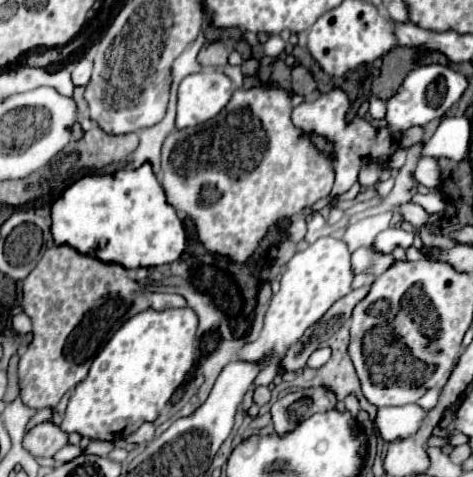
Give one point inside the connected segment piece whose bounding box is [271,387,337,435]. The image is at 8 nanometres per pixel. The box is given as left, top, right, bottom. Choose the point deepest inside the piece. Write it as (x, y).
(289, 410)

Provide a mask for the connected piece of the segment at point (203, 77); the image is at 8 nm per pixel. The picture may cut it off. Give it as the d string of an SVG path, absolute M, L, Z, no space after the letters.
M215 69L187 75L177 93L177 129L187 129L213 119L231 99L231 79Z

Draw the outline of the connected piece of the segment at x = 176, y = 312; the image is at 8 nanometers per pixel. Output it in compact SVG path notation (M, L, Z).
M145 309L145 313L137 313L117 329L117 333L107 341L105 349L93 359L89 375L77 383L69 405L65 409L61 429L67 433L77 431L81 437L89 439L105 439L105 441L119 441L137 431L145 421L155 421L171 399L173 391L185 381L185 375L195 365L195 331L197 331L197 315L193 309Z

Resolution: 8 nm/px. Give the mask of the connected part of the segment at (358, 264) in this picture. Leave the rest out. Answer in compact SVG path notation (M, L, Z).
M361 247L351 255L351 267L353 273L371 273L371 275L381 275L389 265L393 265L395 257L393 255L379 255L371 247Z

